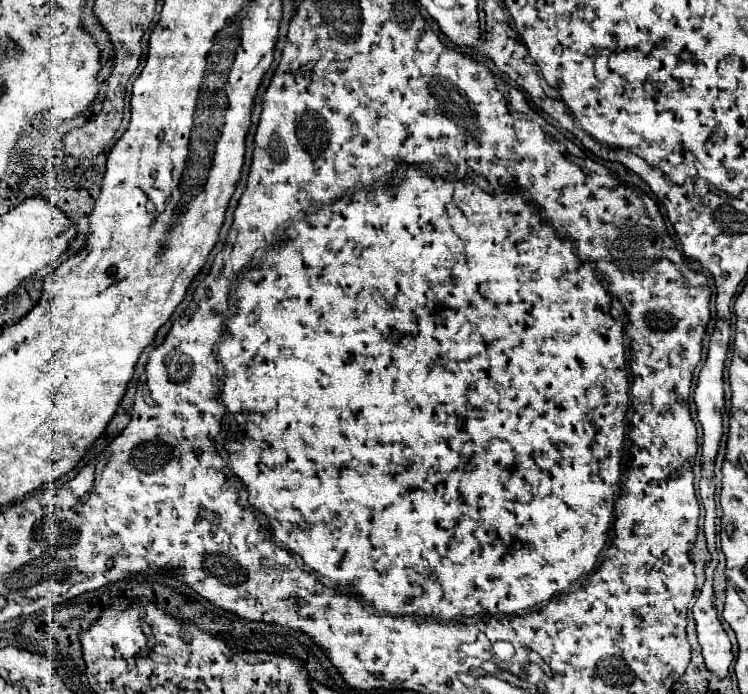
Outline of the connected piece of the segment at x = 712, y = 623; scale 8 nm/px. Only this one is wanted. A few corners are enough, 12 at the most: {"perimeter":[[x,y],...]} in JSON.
{"perimeter":[[712,575],[694,603],[706,667],[726,677],[732,643],[714,607]]}

